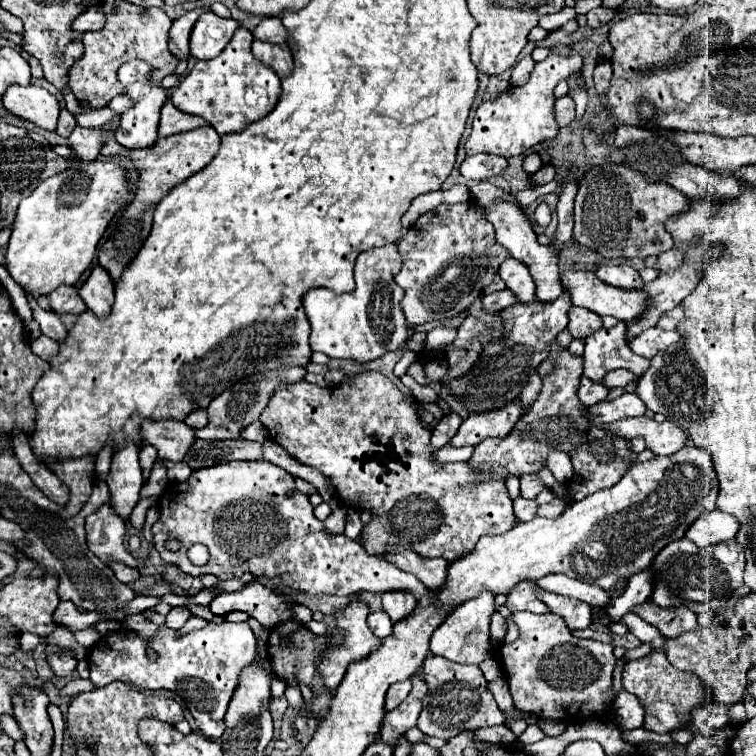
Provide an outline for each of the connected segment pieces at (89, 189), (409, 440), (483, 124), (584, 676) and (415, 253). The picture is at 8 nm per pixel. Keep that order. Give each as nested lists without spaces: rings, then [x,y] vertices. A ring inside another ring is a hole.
[[[55,145],[53,151],[63,159],[69,159],[73,165],[63,173],[45,179],[19,203],[5,255],[9,275],[33,297],[47,295],[63,283],[75,285],[89,269],[97,243],[113,215],[123,207],[123,203],[129,203],[135,197],[131,189],[133,183],[127,177],[121,157],[83,161],[75,157],[67,145]]]
[[[363,371],[363,373],[357,373],[357,375],[347,375],[345,381],[335,385],[335,387],[319,387],[319,385],[311,385],[307,381],[299,381],[295,385],[281,387],[269,399],[269,403],[267,403],[265,411],[261,413],[259,421],[263,421],[269,439],[279,443],[293,459],[297,459],[299,463],[303,463],[307,467],[313,467],[313,469],[319,469],[321,473],[325,473],[325,477],[329,479],[329,483],[337,491],[335,493],[337,499],[345,507],[353,507],[357,511],[369,511],[371,513],[371,521],[367,525],[363,525],[361,535],[359,535],[359,541],[361,541],[361,545],[365,547],[365,551],[369,555],[383,555],[389,549],[405,547],[405,549],[417,551],[417,555],[421,555],[421,557],[443,557],[447,563],[453,563],[453,561],[469,555],[483,535],[499,535],[499,533],[509,531],[515,525],[515,515],[513,515],[513,507],[511,507],[513,501],[511,501],[509,493],[507,493],[507,487],[505,487],[503,479],[497,479],[497,477],[491,479],[489,473],[473,469],[469,463],[437,463],[433,459],[435,449],[431,445],[433,431],[425,429],[425,425],[419,419],[417,407],[413,403],[415,403],[415,399],[405,395],[405,393],[401,393],[401,389],[397,385],[393,385],[383,373],[379,373],[379,371]]]
[[[571,49],[569,55],[551,53],[547,59],[535,63],[535,69],[531,71],[531,77],[525,85],[511,85],[495,101],[483,101],[475,113],[473,131],[465,143],[467,155],[493,153],[509,159],[545,139],[555,137],[559,127],[553,117],[553,101],[555,101],[553,89],[563,77],[581,71],[581,67],[583,59],[575,49]]]
[[[525,611],[513,613],[511,619],[519,627],[519,637],[513,643],[501,643],[499,663],[505,671],[515,707],[537,719],[557,719],[563,723],[607,715],[613,703],[611,671],[617,663],[613,645],[575,637],[555,613],[533,615]]]
[[[471,201],[439,205],[419,217],[401,243],[397,243],[403,269],[395,281],[405,289],[401,307],[407,317],[407,327],[433,319],[449,319],[467,309],[491,283],[501,261],[509,257],[509,251],[495,241],[493,225],[481,215],[481,205]]]

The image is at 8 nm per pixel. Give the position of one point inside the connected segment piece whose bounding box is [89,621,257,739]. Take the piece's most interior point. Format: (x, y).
(202, 667)

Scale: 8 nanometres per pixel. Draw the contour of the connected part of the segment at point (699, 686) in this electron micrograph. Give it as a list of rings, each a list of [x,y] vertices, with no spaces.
[[[651,651],[647,657],[639,661],[629,661],[623,667],[623,685],[629,693],[637,695],[645,709],[643,727],[655,733],[669,733],[673,729],[681,729],[685,721],[689,721],[689,713],[711,697],[705,685],[691,673],[677,671],[665,657],[663,651]]]

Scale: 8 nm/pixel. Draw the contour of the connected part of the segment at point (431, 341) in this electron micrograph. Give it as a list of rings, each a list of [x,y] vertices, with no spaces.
[[[435,327],[427,333],[427,347],[451,343],[457,337],[457,327]]]

